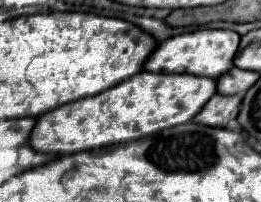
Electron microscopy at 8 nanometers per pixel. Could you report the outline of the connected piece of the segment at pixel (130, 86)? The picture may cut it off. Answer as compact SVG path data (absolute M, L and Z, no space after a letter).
M141 71L137 77L99 93L61 105L37 119L33 137L29 145L35 151L69 155L87 149L97 149L113 143L137 141L149 135L155 135L163 129L193 121L193 117L203 109L203 105L217 93L215 79L199 75L167 75Z

